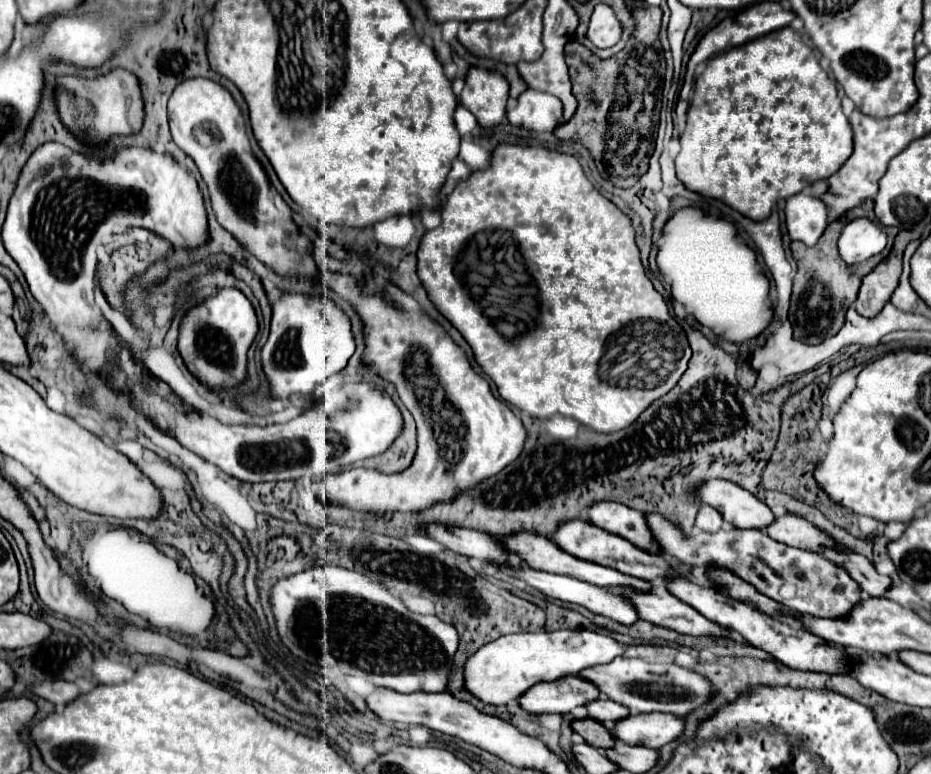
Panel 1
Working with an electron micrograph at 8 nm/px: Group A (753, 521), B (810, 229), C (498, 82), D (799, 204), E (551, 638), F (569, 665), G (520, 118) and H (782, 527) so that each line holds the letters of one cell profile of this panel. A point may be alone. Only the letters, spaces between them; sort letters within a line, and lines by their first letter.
A
B D
C
E F
G
H

